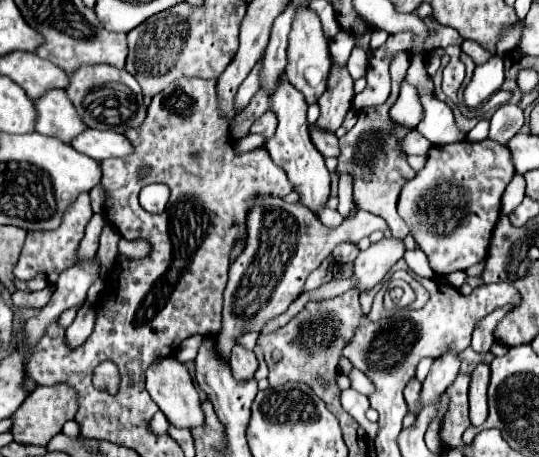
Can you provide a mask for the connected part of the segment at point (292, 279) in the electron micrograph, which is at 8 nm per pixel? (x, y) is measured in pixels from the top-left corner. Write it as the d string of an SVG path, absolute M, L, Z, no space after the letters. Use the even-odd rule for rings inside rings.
M271 197L261 205L255 205L247 215L247 247L229 269L223 303L223 327L215 335L215 351L229 361L231 349L239 337L249 331L261 333L271 319L287 311L287 307L303 293L309 273L331 255L335 245L343 241L357 243L373 231L385 229L387 223L383 223L383 219L365 211L357 211L355 217L345 219L335 231L327 231L327 227L323 227L311 211L305 211L301 203L291 205L283 199Z

